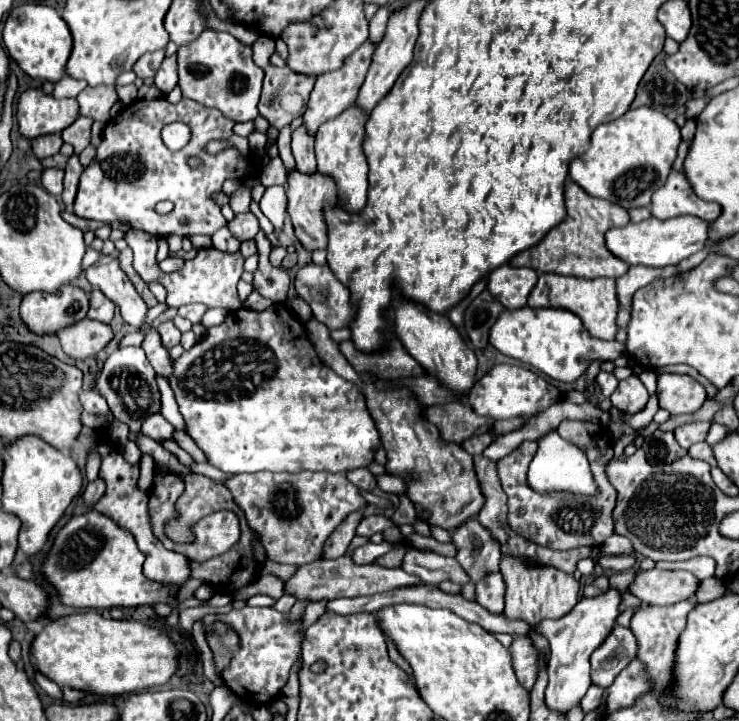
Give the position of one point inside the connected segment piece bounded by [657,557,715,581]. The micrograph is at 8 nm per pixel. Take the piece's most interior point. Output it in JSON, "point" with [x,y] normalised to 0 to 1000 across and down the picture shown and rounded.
{"point":[950,786]}

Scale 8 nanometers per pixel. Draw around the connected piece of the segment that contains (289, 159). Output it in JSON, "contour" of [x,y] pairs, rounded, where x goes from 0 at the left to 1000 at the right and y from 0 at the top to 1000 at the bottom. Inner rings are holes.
{"contour":[[[391,173],[378,179],[375,204],[378,204],[378,218],[383,221],[388,237],[394,237],[394,232],[399,232],[399,223],[396,223],[396,215],[394,215],[394,176]]]}

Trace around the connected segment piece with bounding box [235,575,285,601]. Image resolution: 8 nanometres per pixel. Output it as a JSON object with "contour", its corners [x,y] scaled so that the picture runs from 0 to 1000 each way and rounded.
{"contour":[[[356,798],[345,809],[340,809],[334,817],[321,820],[318,828],[321,831],[337,831],[337,828],[342,828],[348,822],[356,822],[356,825],[364,825],[364,828],[369,828],[375,834],[383,825],[383,811],[386,809],[375,798]]]}

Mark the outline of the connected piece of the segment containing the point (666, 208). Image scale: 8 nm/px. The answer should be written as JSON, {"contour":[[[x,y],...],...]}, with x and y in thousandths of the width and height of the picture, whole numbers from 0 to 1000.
{"contour":[[[908,237],[903,254],[884,270],[881,298],[889,304],[943,298],[949,304],[968,307],[976,298],[976,287],[946,276],[924,237]]]}

